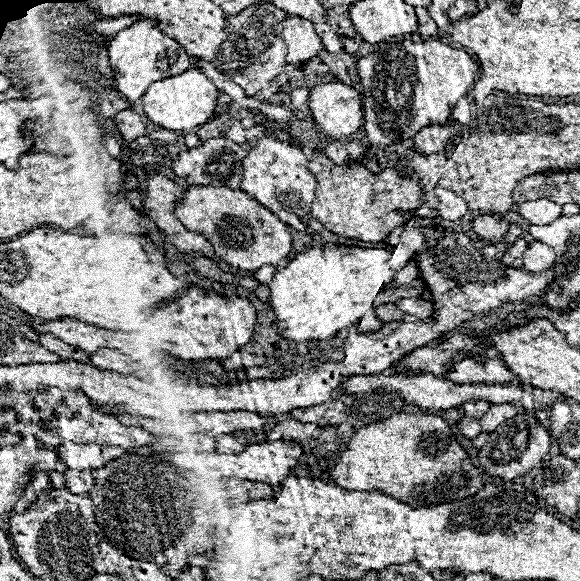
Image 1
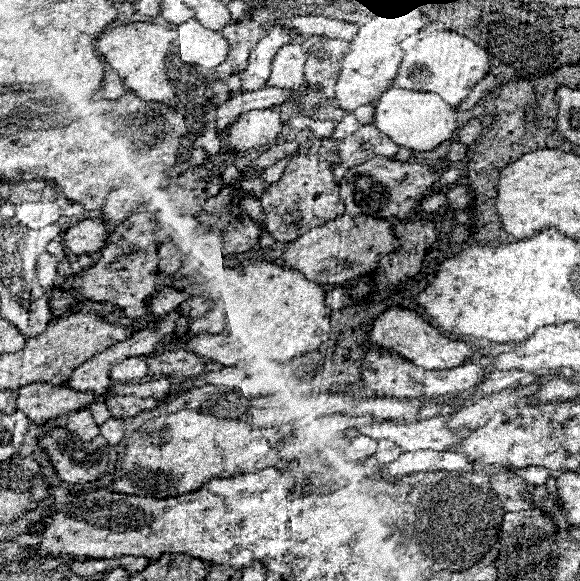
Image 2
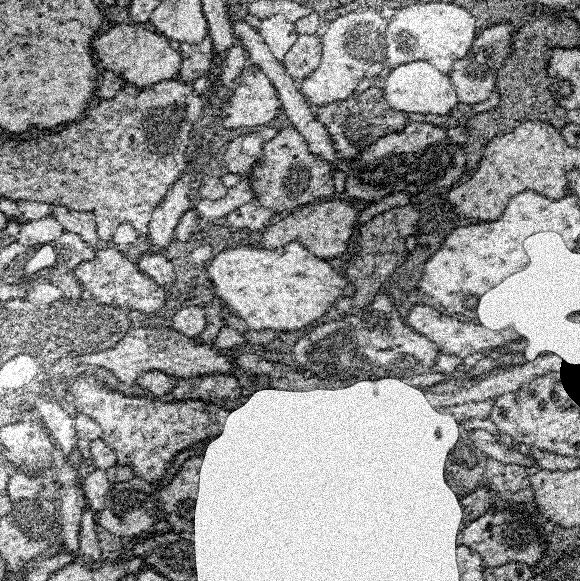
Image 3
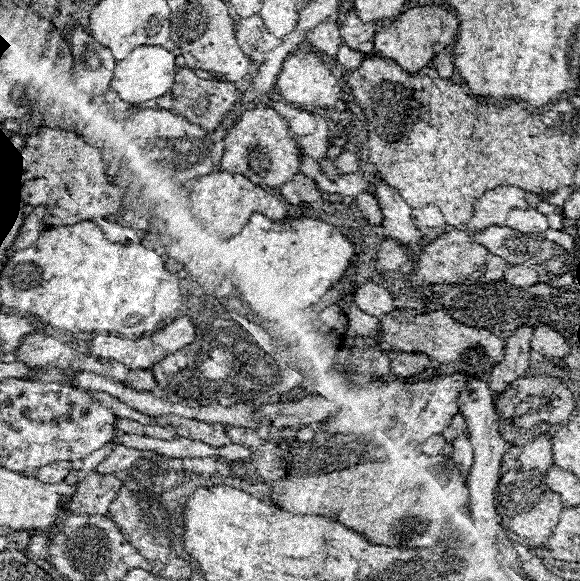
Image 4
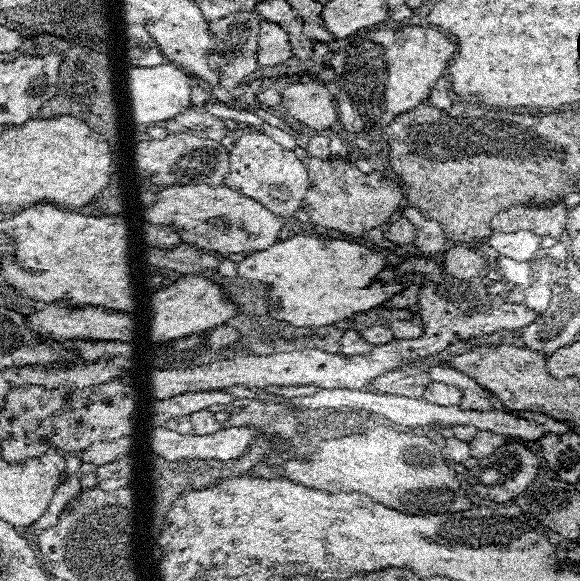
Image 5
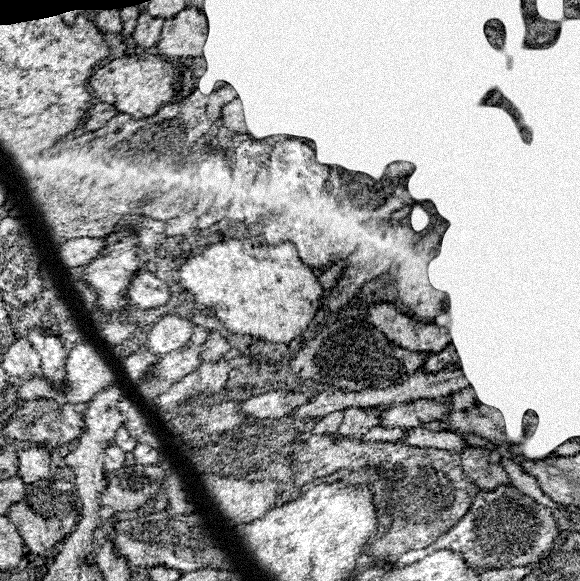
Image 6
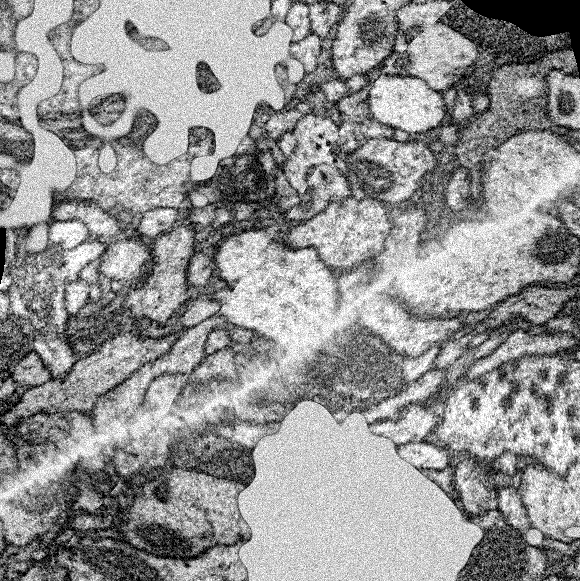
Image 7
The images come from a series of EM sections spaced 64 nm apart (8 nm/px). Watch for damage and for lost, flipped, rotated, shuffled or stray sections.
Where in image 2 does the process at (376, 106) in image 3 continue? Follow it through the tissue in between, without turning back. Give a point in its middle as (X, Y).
(367, 142)

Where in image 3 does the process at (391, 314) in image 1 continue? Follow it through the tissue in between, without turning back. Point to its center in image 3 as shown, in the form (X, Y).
(227, 339)

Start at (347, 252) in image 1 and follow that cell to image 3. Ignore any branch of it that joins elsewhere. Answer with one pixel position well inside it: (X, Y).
(285, 289)

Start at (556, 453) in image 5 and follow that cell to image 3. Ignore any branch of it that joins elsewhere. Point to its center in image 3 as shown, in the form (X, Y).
(22, 487)

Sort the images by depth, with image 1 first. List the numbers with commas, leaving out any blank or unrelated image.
1, 5, 2, 7, 6, 4, 3

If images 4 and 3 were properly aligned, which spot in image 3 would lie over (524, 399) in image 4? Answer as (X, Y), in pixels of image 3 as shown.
(35, 430)

